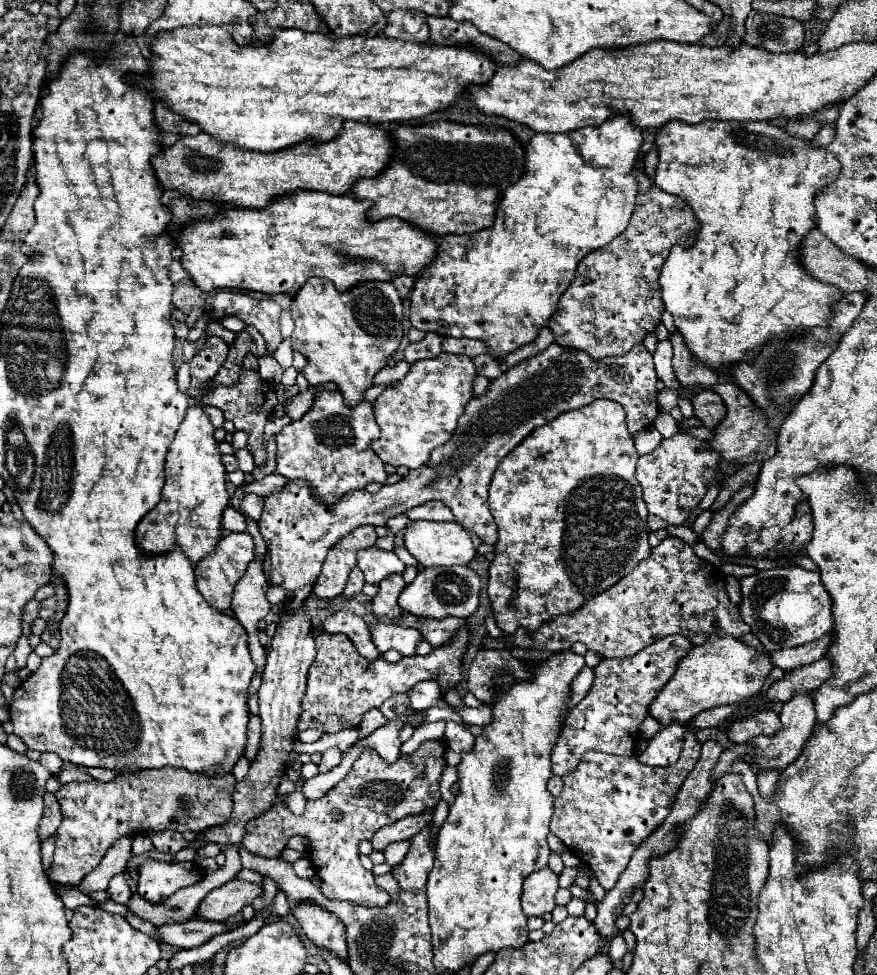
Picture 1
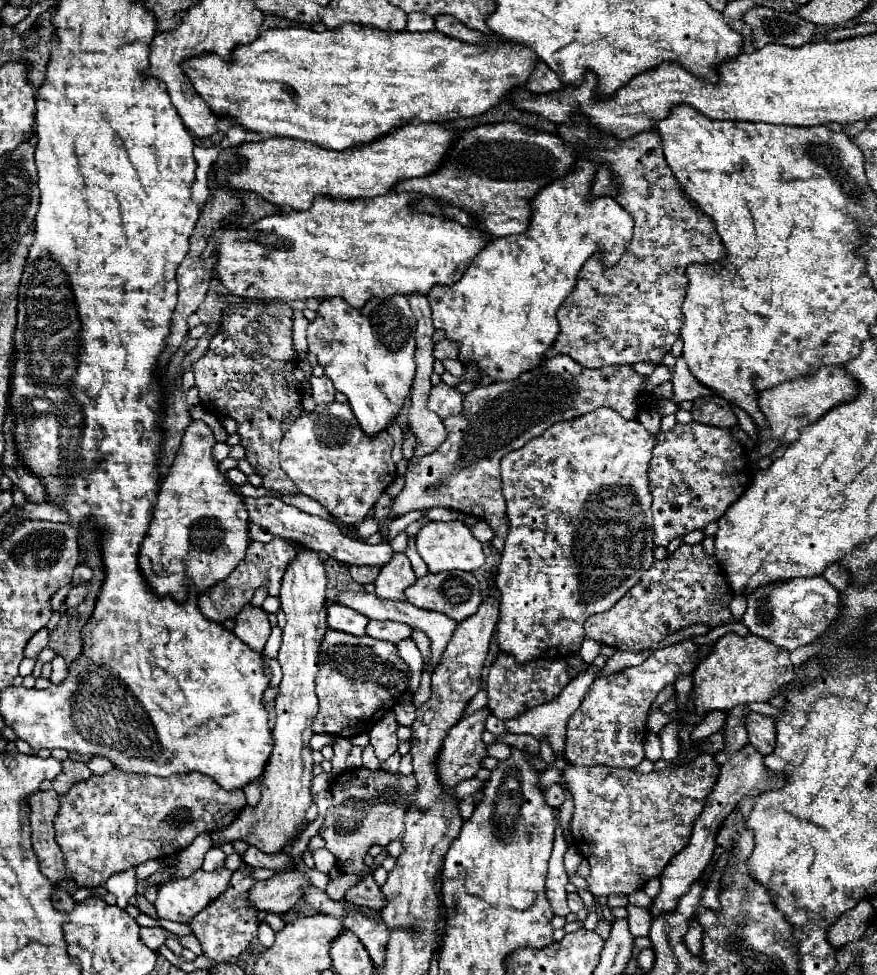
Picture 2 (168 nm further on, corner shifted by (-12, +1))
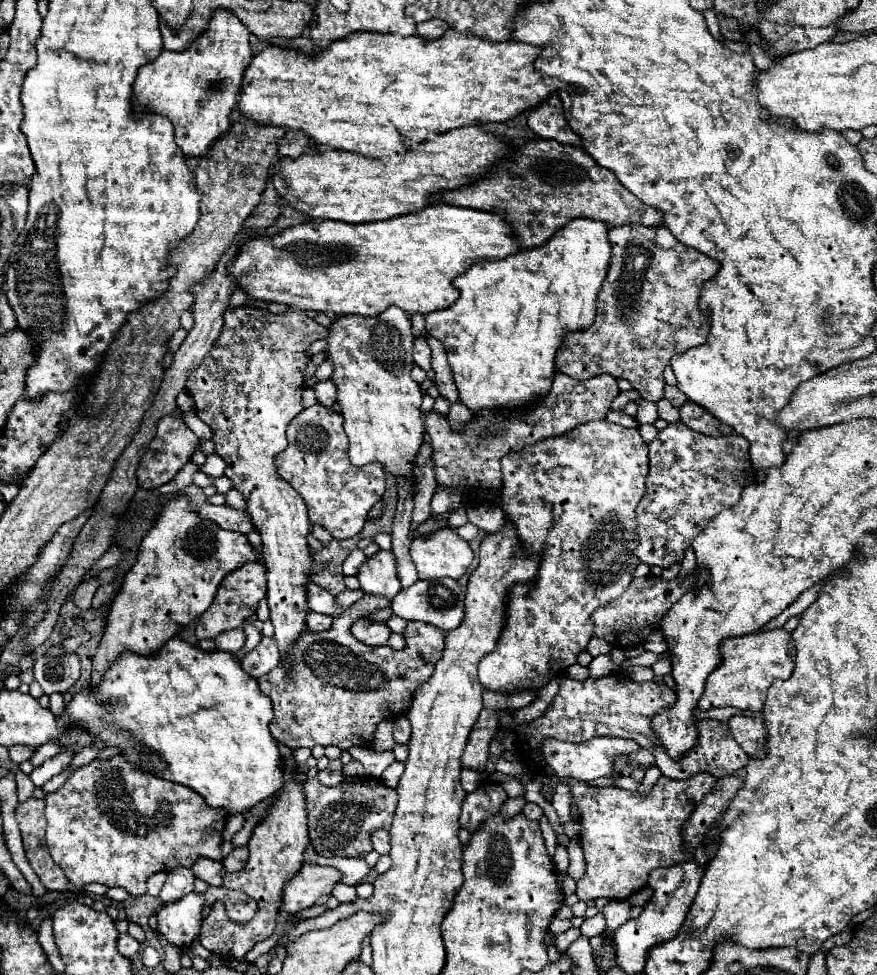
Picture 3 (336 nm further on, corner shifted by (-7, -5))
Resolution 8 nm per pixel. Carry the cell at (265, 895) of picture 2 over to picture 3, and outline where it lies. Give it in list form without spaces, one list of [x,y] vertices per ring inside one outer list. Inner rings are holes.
[[[305,864],[295,878],[285,884],[281,914],[295,914],[313,906],[321,896],[331,894],[333,886],[341,882],[341,872],[333,866]]]

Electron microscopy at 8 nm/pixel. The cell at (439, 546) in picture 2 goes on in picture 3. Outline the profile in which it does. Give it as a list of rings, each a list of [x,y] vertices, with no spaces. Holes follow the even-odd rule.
[[[445,528],[429,538],[413,540],[411,560],[417,566],[421,580],[443,576],[459,580],[473,562],[473,550],[455,530]]]

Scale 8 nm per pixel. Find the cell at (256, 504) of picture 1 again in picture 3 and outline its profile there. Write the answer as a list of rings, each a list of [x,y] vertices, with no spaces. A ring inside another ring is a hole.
[[[203,504],[197,510],[199,518],[209,520],[217,526],[221,526],[223,530],[235,530],[241,534],[249,534],[255,526],[251,526],[251,518],[245,510],[233,510],[227,506],[213,506],[213,504]]]

